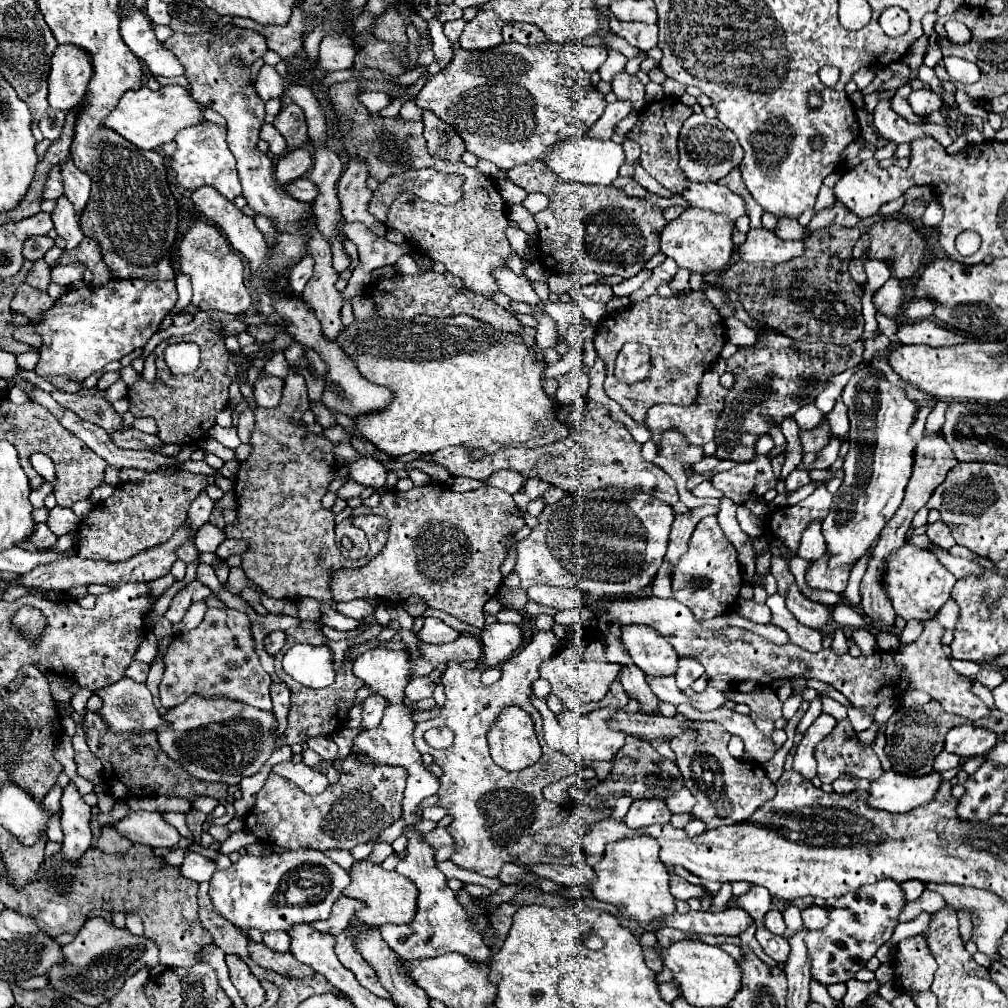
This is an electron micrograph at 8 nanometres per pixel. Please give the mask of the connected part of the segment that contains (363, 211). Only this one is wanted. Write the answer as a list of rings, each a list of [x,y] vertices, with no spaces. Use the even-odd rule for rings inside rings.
[[[350,158],[348,160],[348,168],[346,172],[342,174],[340,182],[338,182],[338,198],[340,198],[340,204],[342,204],[342,216],[346,222],[364,222],[374,234],[386,234],[386,226],[380,224],[370,212],[368,212],[368,204],[372,200],[372,190],[366,186],[366,164],[360,160],[360,158]]]

